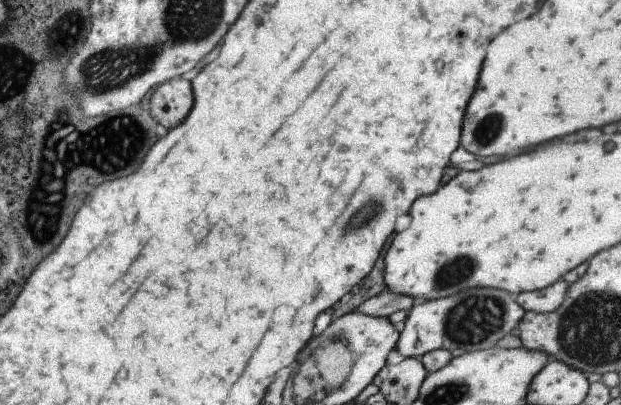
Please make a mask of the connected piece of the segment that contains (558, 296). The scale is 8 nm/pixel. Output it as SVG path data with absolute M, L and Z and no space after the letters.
M563 279L541 290L522 292L516 295L516 301L526 310L541 314L556 311L564 301L569 288Z

